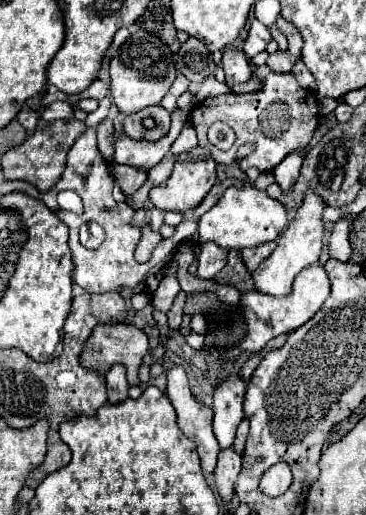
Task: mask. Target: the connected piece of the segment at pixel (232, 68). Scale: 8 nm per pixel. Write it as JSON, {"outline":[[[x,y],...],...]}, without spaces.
{"outline":[[[224,49],[224,57],[222,57],[222,69],[226,73],[226,83],[228,85],[240,85],[246,83],[252,75],[250,67],[248,67],[248,59],[244,55],[244,51],[240,49]]]}

